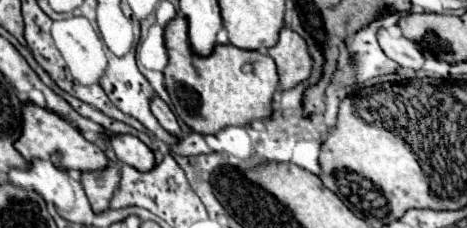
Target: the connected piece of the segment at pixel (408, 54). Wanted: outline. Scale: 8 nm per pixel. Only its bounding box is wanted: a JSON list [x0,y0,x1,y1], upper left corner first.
[378,30,424,70]

